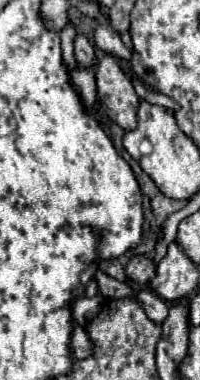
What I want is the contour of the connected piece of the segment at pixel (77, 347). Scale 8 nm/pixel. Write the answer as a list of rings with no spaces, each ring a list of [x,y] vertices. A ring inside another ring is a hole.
[[[74,322],[74,334],[72,334],[72,352],[74,352],[74,358],[84,360],[84,358],[88,358],[92,354],[92,350],[94,350],[94,342],[90,342],[86,330]]]

